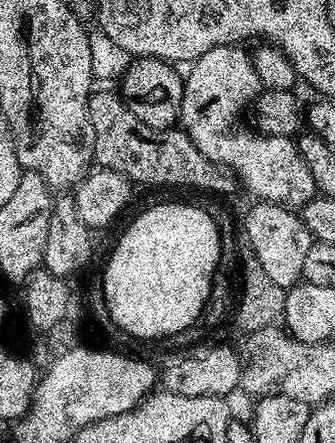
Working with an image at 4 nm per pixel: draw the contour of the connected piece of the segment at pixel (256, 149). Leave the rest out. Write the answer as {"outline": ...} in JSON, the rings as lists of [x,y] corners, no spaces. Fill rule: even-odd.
{"outline":[[[216,45],[213,49],[202,52],[199,58],[194,60],[190,64],[189,70],[191,72],[185,75],[183,80],[184,87],[184,99],[181,101],[181,113],[179,117],[179,123],[181,124],[181,130],[185,132],[186,135],[191,139],[193,145],[197,147],[199,152],[201,152],[205,158],[207,158],[208,163],[214,165],[216,168],[224,169],[223,167],[228,167],[237,178],[243,182],[243,187],[248,191],[249,194],[255,195],[256,200],[266,201],[268,203],[281,203],[285,207],[290,207],[292,209],[303,209],[306,208],[307,204],[311,202],[312,199],[316,198],[317,192],[315,190],[315,182],[313,181],[313,173],[309,173],[309,165],[305,165],[305,161],[301,157],[299,152],[299,144],[294,138],[288,137],[286,135],[260,135],[258,130],[249,128],[243,124],[243,110],[250,108],[254,104],[257,96],[260,94],[261,88],[259,86],[259,78],[255,72],[255,66],[251,60],[251,55],[248,52],[243,52],[244,48],[239,45]]]}

